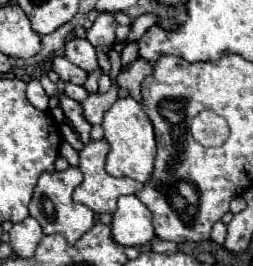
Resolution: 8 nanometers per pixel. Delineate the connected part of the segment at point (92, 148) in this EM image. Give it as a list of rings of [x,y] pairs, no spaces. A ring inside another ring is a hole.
[[[105,140],[89,142],[79,152],[79,168],[83,172],[83,182],[75,188],[73,198],[89,206],[97,214],[113,214],[117,208],[117,198],[123,194],[135,194],[137,182],[131,178],[113,178],[105,172],[105,156],[109,144]]]

